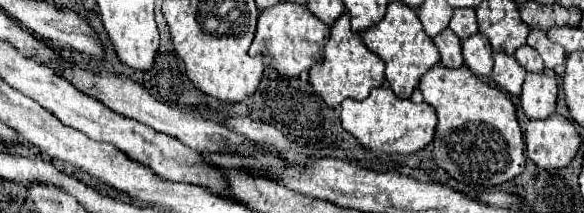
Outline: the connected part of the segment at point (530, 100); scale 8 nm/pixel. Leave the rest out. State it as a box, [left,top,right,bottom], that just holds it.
[520,71,558,119]

